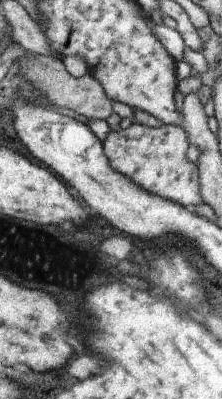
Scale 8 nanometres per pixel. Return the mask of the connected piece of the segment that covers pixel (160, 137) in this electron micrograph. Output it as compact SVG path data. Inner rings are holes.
M129 123L116 132L109 132L101 145L110 168L126 176L130 182L138 184L138 188L146 190L148 194L166 198L187 208L204 204L200 200L196 164L188 162L184 157L189 142L182 127L166 125L151 128L139 123Z

